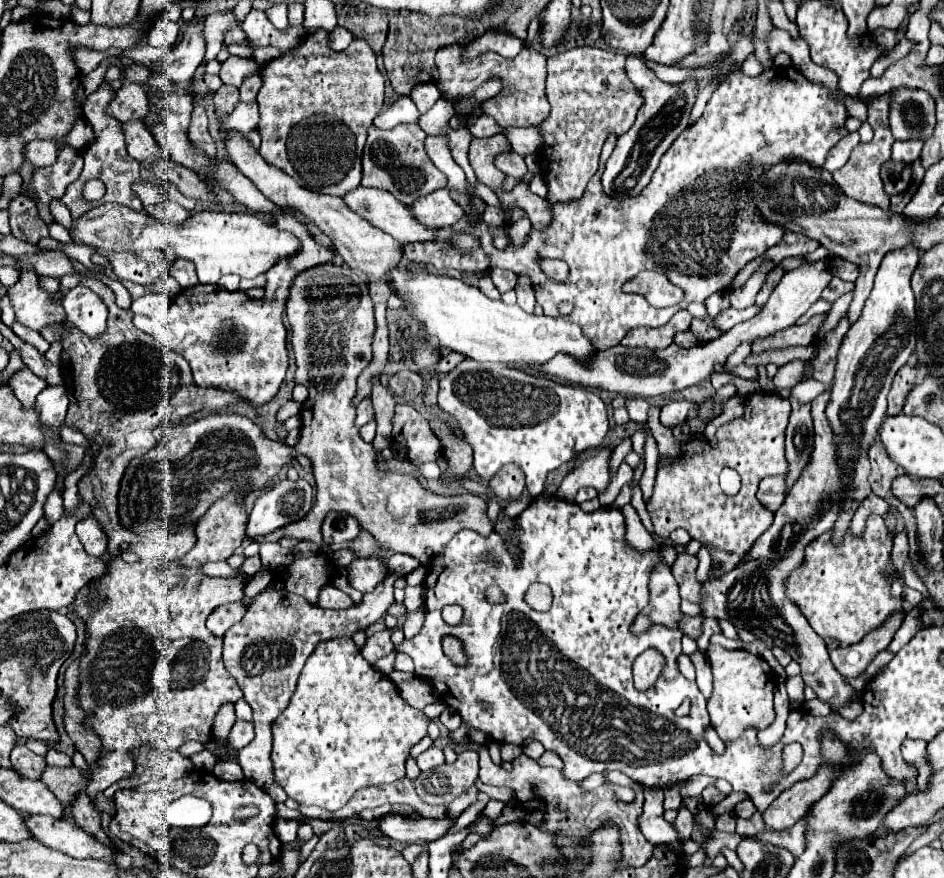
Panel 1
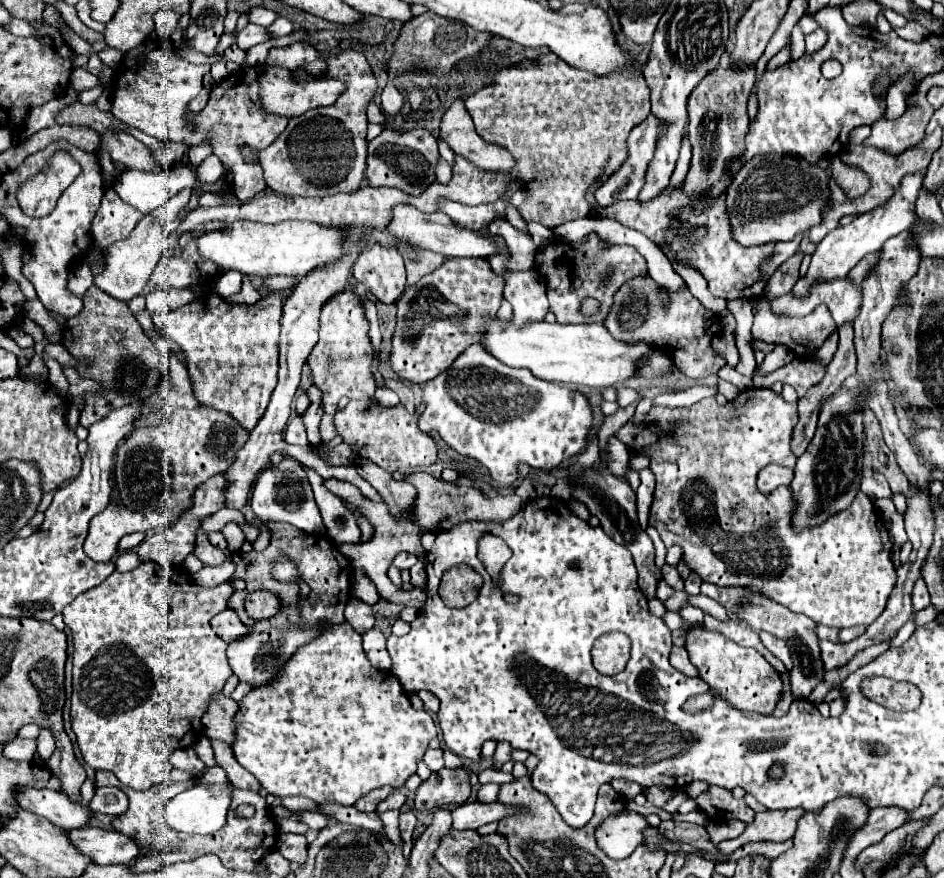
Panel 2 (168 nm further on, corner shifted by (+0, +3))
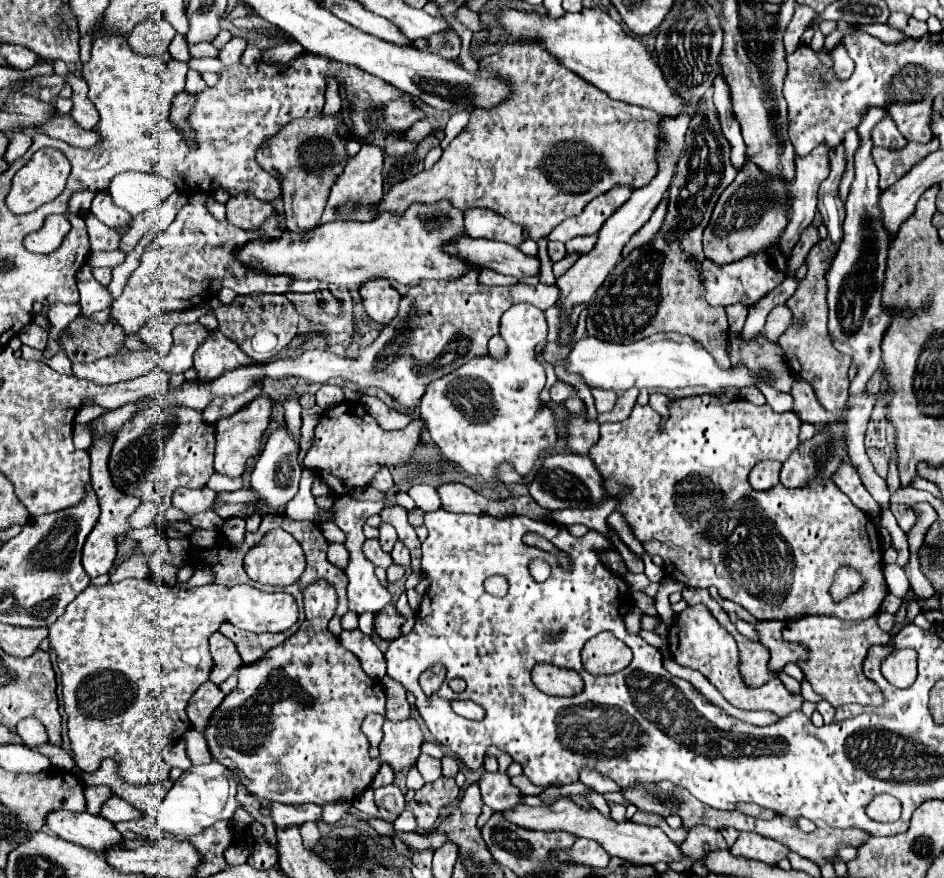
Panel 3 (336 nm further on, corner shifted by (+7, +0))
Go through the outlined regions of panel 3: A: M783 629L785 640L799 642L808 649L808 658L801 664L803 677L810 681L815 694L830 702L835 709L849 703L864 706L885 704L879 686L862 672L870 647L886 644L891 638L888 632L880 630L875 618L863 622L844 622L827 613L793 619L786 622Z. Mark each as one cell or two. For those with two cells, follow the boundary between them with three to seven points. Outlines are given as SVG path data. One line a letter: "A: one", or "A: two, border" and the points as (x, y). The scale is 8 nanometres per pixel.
A: one

